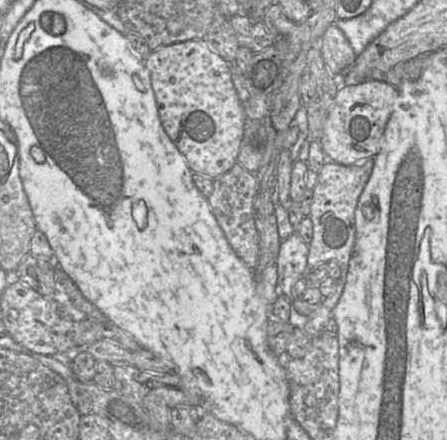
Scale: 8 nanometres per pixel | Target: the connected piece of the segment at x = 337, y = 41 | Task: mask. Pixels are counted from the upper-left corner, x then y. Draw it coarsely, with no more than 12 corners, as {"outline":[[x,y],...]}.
{"outline":[[334,24],[323,33],[320,51],[335,77],[357,57]]}

